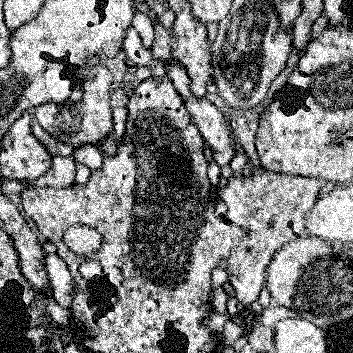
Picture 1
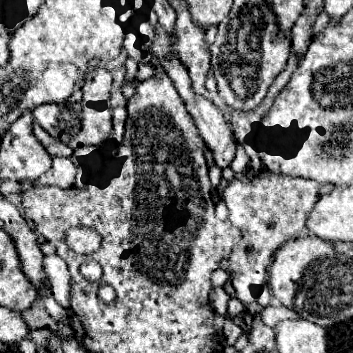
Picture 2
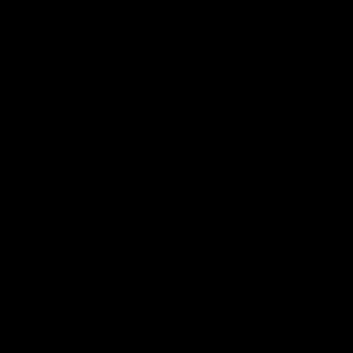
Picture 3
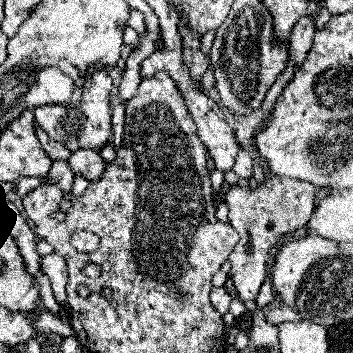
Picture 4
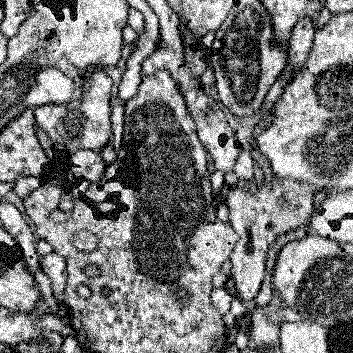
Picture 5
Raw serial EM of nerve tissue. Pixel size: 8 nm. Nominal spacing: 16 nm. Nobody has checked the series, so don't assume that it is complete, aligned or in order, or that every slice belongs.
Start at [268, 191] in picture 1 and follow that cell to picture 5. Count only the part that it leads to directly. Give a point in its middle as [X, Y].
[259, 218]

